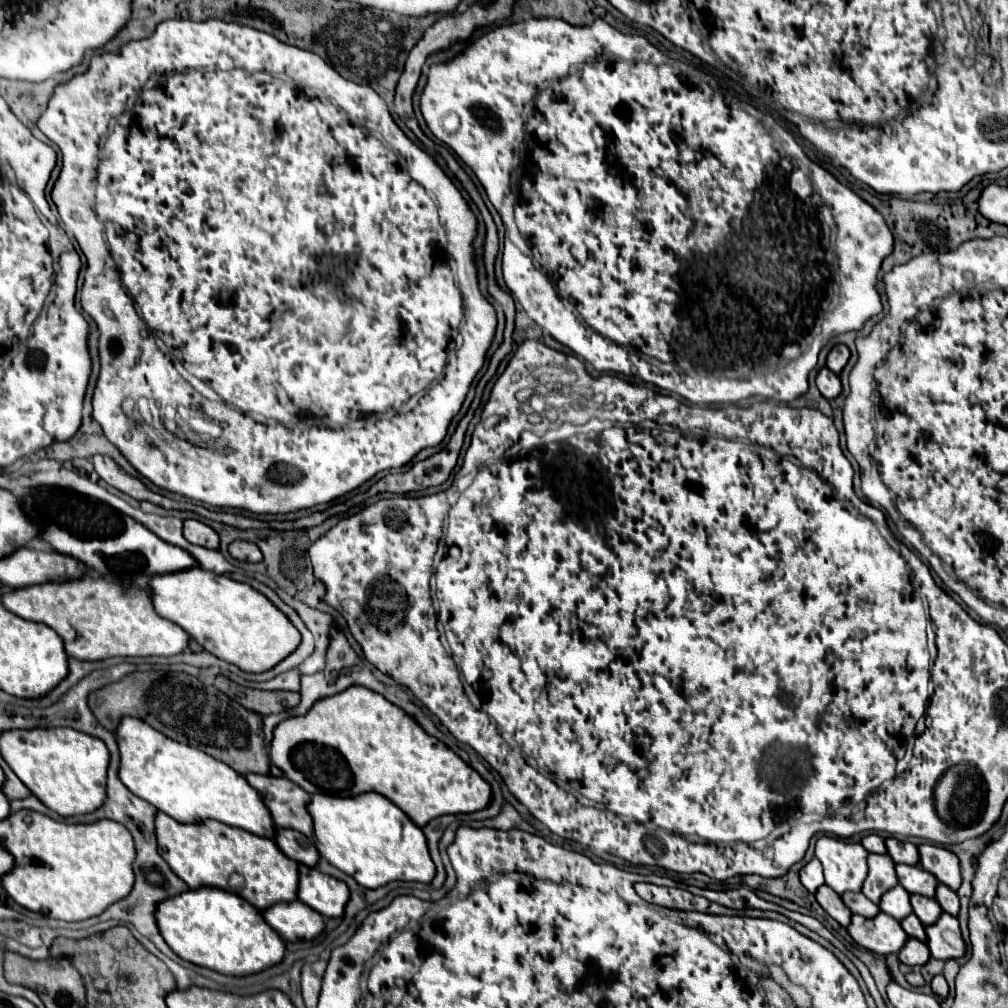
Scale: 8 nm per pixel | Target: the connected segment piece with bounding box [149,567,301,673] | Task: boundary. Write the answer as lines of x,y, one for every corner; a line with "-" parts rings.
191,567
149,579
149,595
157,615
183,627
205,651
247,673
263,673
283,661
301,641
291,621
259,591
225,575

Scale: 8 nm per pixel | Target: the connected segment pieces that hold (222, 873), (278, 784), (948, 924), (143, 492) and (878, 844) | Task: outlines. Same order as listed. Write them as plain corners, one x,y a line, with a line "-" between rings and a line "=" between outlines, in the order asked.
165,813
155,815
155,835
159,855
175,871
175,875
189,885
189,889
203,885
227,889
229,875
239,873
247,885
247,897
243,899
259,911
275,903
293,901
293,895
297,895
297,863
285,857
271,839
257,837
245,829
229,827
213,819
185,825
=
247,773
245,779
261,795
277,827
295,829
307,837
313,835
311,815
307,813
307,803
311,795
307,791
303,791
285,777
=
941,913
937,923
929,925
925,933
927,933
927,947
931,951
931,957
949,961
965,955
965,943
959,931
957,917
=
95,455
93,457
93,467
95,467
95,473
105,481
109,483
111,487
131,495
133,499
137,501
151,501
155,505
161,505
161,507
167,507
171,509
171,501
163,495
157,495
157,493
151,493
141,481
129,477
127,473
123,473
115,461
111,457
103,457
103,455
=
867,835
867,837
863,837
861,845
863,845
869,853
887,853
885,843
883,843
883,839
881,839
879,835

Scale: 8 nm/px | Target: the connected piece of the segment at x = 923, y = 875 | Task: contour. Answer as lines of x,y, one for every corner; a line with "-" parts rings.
897,865
897,877
911,895
919,893
925,897
935,897
937,879
933,879
933,875
929,875
921,865

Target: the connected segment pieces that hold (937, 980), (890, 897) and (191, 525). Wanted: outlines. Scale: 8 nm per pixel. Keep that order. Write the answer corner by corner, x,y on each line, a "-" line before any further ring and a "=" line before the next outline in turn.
935,975
935,977
933,977
931,989
933,989
933,993
935,993
937,997
943,997
943,999
945,999
947,993
949,993
949,987
947,987
947,981
945,981
943,975
=
897,885
893,889
889,889
883,897
881,897
881,903
879,903
881,911
895,917
895,919
905,919
907,915
911,915
911,903
909,903
909,893
=
193,519
185,521
183,523
183,535
193,545
201,545
201,547
215,549
215,551
219,549
219,535
211,527
207,527
199,521
193,521

